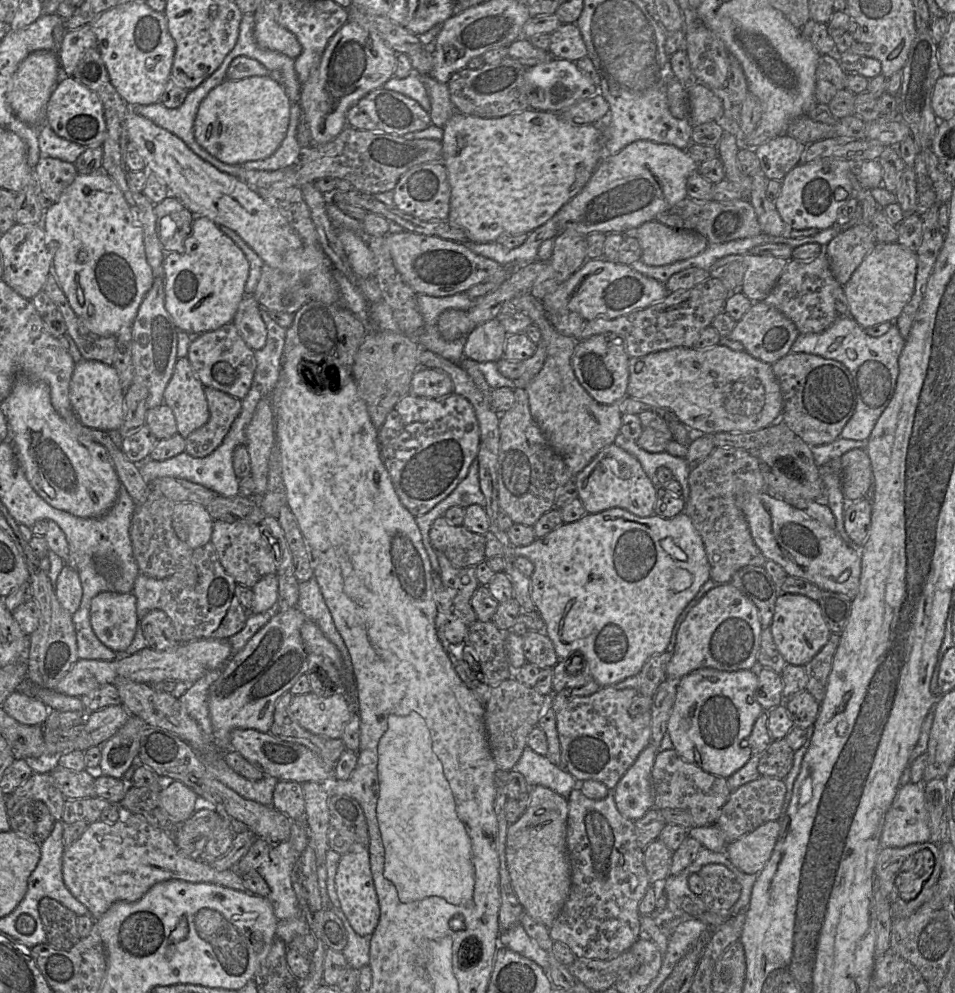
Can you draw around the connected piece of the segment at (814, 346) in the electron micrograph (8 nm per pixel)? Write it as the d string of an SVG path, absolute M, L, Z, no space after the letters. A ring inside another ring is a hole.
M838 315L836 320L822 332L800 333L792 344L790 352L813 354L826 359L837 360L850 371L856 387L856 407L853 415L843 427L840 437L851 440L868 440L876 422L893 396L899 374L898 360L904 343L905 339L895 324L892 324L885 334L871 337L852 317Z

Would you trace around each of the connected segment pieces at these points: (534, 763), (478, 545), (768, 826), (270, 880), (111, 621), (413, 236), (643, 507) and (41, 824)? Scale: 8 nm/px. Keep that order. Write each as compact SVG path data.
M526 746L514 770L525 778L528 787L547 787L567 798L580 783L564 767L553 763L547 756L534 752Z
M444 516L434 520L429 538L433 549L442 552L455 567L476 566L486 560L485 535L452 525Z
M780 821L766 822L736 841L728 843L726 855L740 871L758 875L769 861L780 835Z
M280 842L272 844L269 859L257 869L270 889L267 899L278 920L302 916L291 881L297 860L290 842Z
M100 592L91 599L89 617L97 638L112 651L124 652L139 623L136 597L132 592Z
M410 231L386 236L395 268L417 294L445 297L466 293L472 286L483 282L503 268L496 261L478 255L464 244L453 240Z
M616 444L603 448L592 461L574 477L586 513L599 513L619 507L634 515L648 517L654 514L657 488L644 472L640 462Z
M5 795L6 813L11 829L41 845L49 836L54 818L46 804L39 800Z

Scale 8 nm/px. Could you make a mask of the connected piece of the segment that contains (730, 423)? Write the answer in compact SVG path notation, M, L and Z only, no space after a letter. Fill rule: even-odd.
M721 344L701 350L676 347L630 357L626 395L654 401L671 410L686 427L704 434L752 432L781 416L782 396L771 365Z

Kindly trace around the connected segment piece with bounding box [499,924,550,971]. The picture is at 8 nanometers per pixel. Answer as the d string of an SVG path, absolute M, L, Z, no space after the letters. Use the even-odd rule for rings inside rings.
M521 924L501 931L499 944L534 961L544 971L548 970L550 963L547 952L534 939L529 937Z

